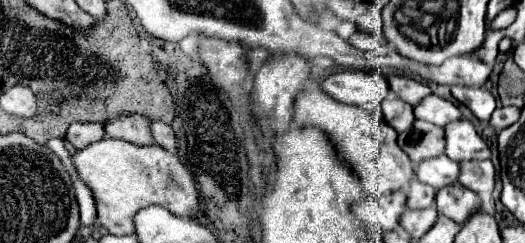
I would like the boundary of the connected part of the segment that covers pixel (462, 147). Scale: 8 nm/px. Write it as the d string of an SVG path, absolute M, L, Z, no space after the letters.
M454 120L446 124L446 156L464 162L464 160L486 160L490 150L486 142L476 134L474 126L468 120Z

